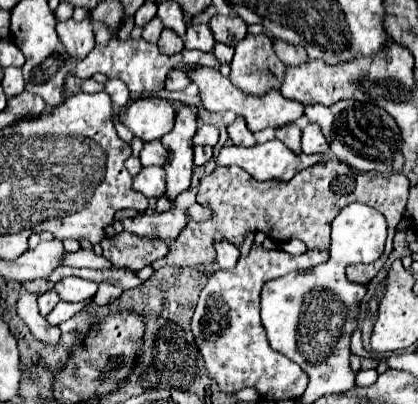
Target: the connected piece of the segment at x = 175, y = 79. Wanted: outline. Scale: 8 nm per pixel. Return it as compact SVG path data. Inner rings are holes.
M171 70L165 80L165 90L183 90L189 82L191 80L185 70Z

